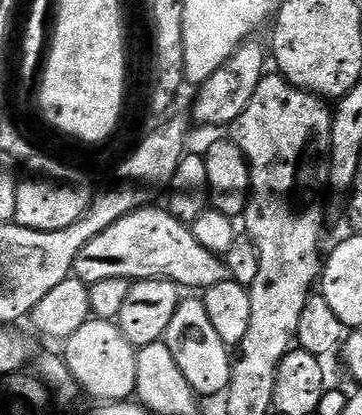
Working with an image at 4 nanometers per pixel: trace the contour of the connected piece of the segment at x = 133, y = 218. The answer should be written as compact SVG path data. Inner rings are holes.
M156 209L136 210L89 240L76 256L73 277L87 284L117 278L164 278L179 288L191 286L194 292L205 292L223 285L228 278L225 261L204 248L204 244L196 240L193 229L174 217L169 209Z

